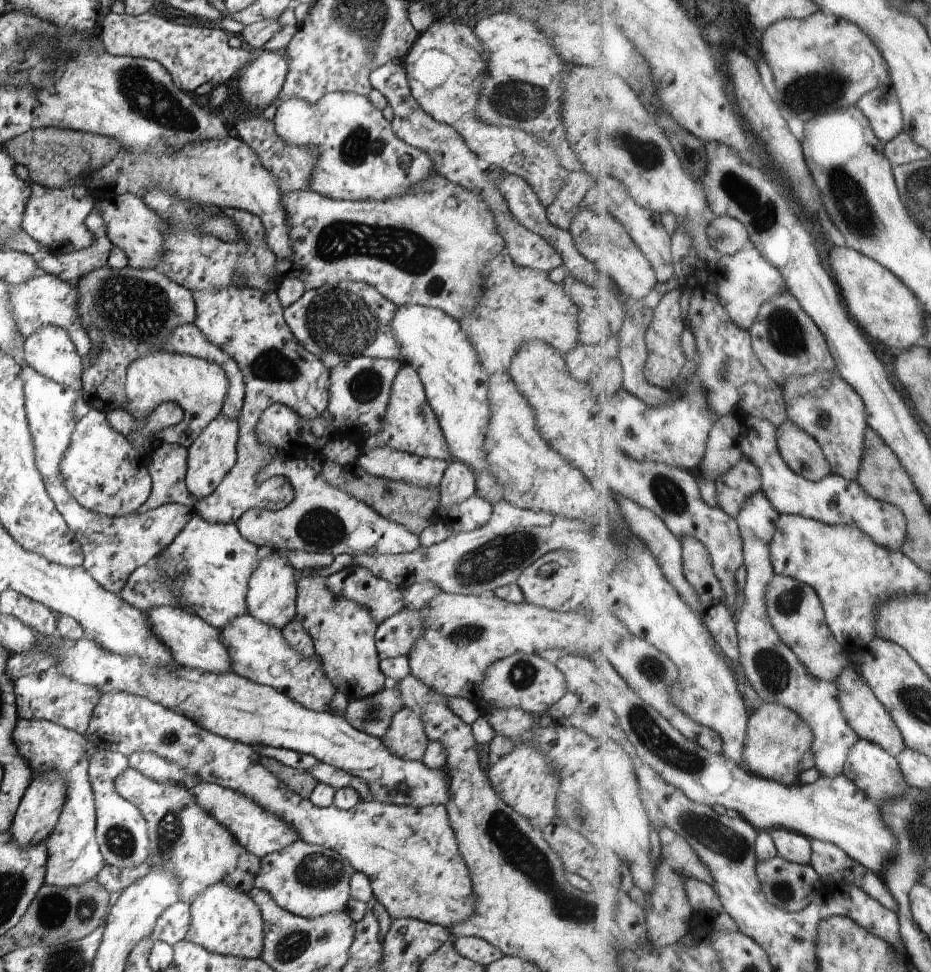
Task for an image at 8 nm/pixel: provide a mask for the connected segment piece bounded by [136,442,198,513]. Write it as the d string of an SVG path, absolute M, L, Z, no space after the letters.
M162 442L160 447L152 451L146 459L147 467L151 476L152 488L148 500L137 510L136 513L143 513L168 503L182 503L188 506L195 506L195 501L190 495L185 483L187 473L187 456L189 450L185 446Z

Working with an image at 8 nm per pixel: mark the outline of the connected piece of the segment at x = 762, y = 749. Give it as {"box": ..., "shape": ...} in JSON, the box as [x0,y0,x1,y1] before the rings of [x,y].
{"box":[745,703,814,785],"shape":[[[778,703],[765,705],[751,717],[751,727],[745,750],[745,764],[755,775],[776,779],[787,785],[800,784],[800,763],[813,750],[814,729],[795,710]]]}

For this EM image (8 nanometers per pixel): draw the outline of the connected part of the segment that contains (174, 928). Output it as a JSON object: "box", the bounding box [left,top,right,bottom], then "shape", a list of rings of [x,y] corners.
{"box":[151,901,191,946],"shape":[[[178,901],[170,905],[159,916],[153,928],[151,936],[156,941],[164,941],[174,946],[178,941],[185,938],[191,923],[191,905],[188,902]]]}

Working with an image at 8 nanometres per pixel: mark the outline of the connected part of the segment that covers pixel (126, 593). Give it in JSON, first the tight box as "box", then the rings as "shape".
{"box":[121,560,184,612],"shape":[[[154,560],[133,570],[122,587],[121,598],[142,612],[152,607],[184,608],[179,604],[179,599],[172,594],[170,586],[166,584],[162,569]]]}

